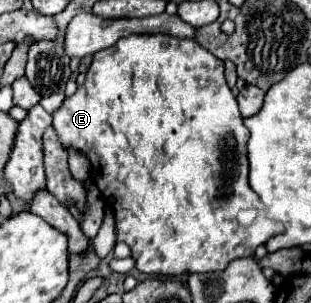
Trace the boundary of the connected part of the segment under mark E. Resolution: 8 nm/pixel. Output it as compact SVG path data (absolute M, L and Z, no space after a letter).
M141 33L141 35L127 35L125 39L119 39L113 47L107 51L101 51L99 55L93 55L93 61L87 69L83 89L77 89L75 95L65 99L65 93L52 93L42 97L40 104L50 114L53 113L53 127L59 135L59 141L63 147L75 147L83 155L87 155L91 163L91 179L99 187L105 201L113 207L115 223L117 223L117 241L127 243L131 247L131 255L137 261L135 267L147 275L181 275L181 273L207 273L207 271L223 271L233 259L239 257L251 257L255 249L265 243L271 235L277 235L283 231L283 225L279 221L267 219L263 213L259 213L253 223L241 225L237 215L247 209L263 209L259 203L259 197L249 187L249 159L247 159L247 139L249 131L243 125L243 117L239 113L237 101L225 81L223 75L223 61L211 55L207 49L203 49L197 41L183 41L171 35L163 33Z

